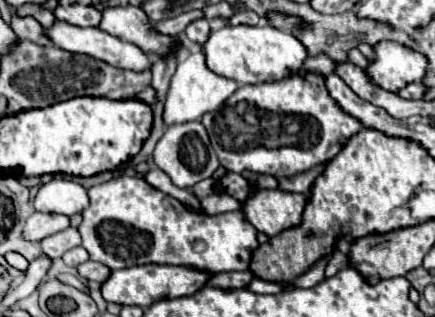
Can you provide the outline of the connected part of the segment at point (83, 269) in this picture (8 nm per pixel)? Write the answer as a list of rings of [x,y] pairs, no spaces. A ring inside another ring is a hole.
[[[87,260],[87,262],[79,264],[79,266],[77,266],[77,272],[79,272],[81,278],[85,278],[85,280],[95,280],[95,282],[99,282],[99,284],[109,278],[109,268],[103,266],[103,264],[99,264],[99,262],[93,262],[93,260]]]

